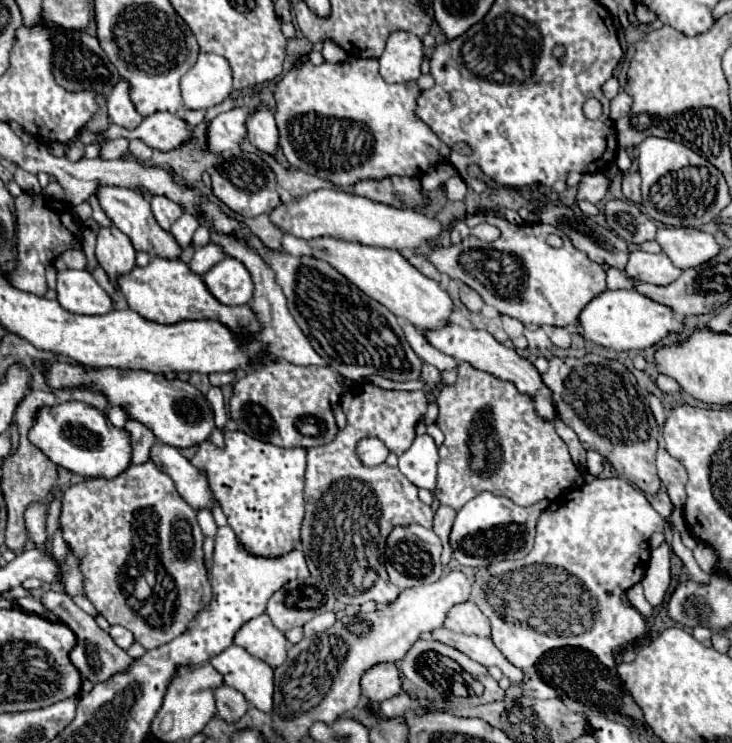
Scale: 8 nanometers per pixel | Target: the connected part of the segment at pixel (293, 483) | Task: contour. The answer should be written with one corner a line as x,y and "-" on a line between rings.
225,431
225,449
217,449
211,441
203,441
191,463
199,469
205,469
209,475
209,485
219,501
223,513
227,515
229,525
233,527
239,543
257,557
281,557
293,551
299,543
299,529
303,521
303,485
305,485
305,449
279,449
277,445
267,445
247,437
243,431

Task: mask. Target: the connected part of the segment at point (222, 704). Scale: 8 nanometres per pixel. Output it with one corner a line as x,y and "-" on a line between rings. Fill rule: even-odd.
219,687
215,691
215,699
217,699
217,711
219,715
227,721
227,723
235,723
239,717
243,717
249,709
247,699
233,687

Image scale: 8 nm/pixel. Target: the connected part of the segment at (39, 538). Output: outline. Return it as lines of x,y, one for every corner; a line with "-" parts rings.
35,503
25,513
27,521
27,535
35,545
43,545
47,541
45,531
45,519
47,519
47,503

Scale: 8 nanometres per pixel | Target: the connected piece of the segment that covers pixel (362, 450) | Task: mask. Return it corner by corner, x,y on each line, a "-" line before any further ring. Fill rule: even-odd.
363,437
357,443
357,457
363,465
367,467
377,467
381,465
389,455
389,449
385,447
385,443
377,437

